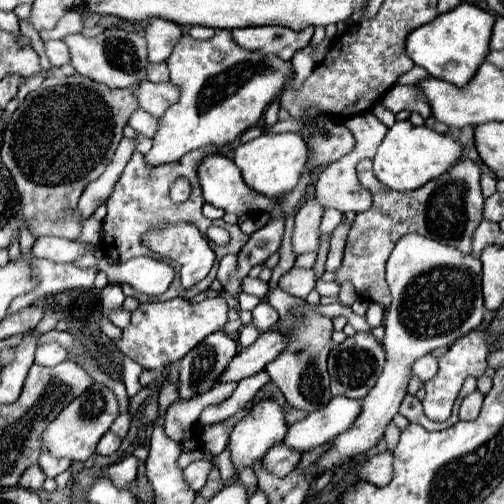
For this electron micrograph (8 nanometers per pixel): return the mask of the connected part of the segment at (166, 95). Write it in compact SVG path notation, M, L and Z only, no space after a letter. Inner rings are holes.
M145 80L137 90L137 100L145 112L149 112L153 118L159 118L179 100L179 86L175 86L171 80L157 84Z

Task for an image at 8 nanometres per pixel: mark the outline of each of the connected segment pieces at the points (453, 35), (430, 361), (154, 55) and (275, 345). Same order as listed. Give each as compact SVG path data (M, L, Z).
M461 2L451 12L437 16L431 24L417 28L407 38L407 54L417 66L425 68L433 78L463 88L475 76L475 72L485 62L485 56L491 50L489 42L491 42L493 24L495 16L491 12L485 12L469 2Z
M433 352L431 354L425 354L423 358L419 358L417 362L415 362L415 368L413 368L413 376L419 376L423 382L427 382L427 380L431 380L433 376L435 376L435 372L437 372L437 356L433 356Z
M151 18L145 30L147 60L165 62L167 54L171 54L171 48L179 42L179 36L181 36L179 24L165 18Z
M271 330L261 334L251 346L241 348L235 358L229 362L225 372L219 376L219 382L239 382L251 374L261 372L283 348L285 348L285 336Z

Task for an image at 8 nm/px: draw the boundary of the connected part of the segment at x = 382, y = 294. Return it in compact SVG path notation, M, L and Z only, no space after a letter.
M463 156L443 176L433 178L423 188L411 192L397 192L381 184L371 170L371 160L361 160L357 164L357 178L361 186L371 192L373 204L369 210L359 212L351 224L343 262L335 270L337 284L351 282L361 298L389 306L391 292L385 280L385 262L401 236L415 232L441 244L451 244L461 252L471 252L471 232L475 232L483 220L483 194L479 186L481 168L473 160Z

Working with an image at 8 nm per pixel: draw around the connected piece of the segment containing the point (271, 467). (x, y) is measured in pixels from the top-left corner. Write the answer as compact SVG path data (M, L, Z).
M275 444L275 448L271 448L271 452L267 452L267 456L263 458L263 468L271 474L275 474L277 478L285 478L289 472L293 472L299 464L301 456L299 452L287 452L287 448L283 448L283 444Z

